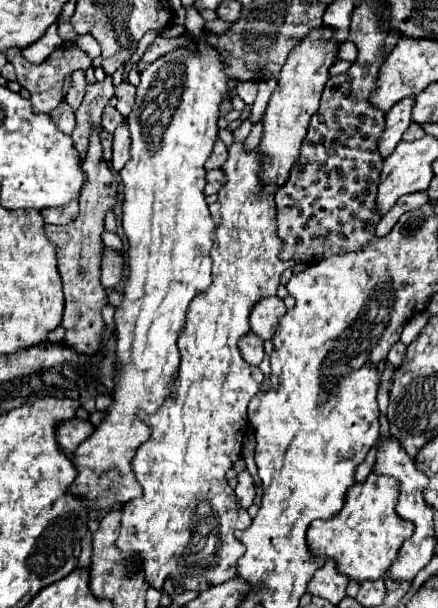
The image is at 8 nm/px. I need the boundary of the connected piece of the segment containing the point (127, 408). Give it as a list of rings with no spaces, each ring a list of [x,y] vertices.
[[[203,30],[201,36],[193,36],[189,32],[185,32],[183,36],[187,36],[195,50],[193,48],[187,48],[187,46],[179,46],[175,48],[173,52],[167,52],[163,56],[159,56],[159,60],[151,62],[143,72],[141,72],[141,84],[137,86],[137,98],[135,98],[135,104],[133,104],[133,110],[131,114],[127,116],[127,124],[129,124],[129,130],[131,130],[131,160],[123,166],[123,170],[119,172],[121,180],[123,180],[123,230],[125,230],[125,236],[129,240],[129,282],[125,284],[125,298],[121,302],[121,306],[117,306],[117,312],[115,312],[115,334],[117,334],[117,362],[119,362],[119,372],[115,376],[115,384],[117,388],[111,392],[113,396],[113,406],[107,408],[107,418],[103,420],[103,424],[99,424],[95,428],[95,432],[75,450],[73,454],[73,464],[77,468],[77,478],[75,478],[75,484],[71,486],[71,492],[75,492],[77,496],[85,498],[87,504],[91,508],[111,508],[111,506],[119,506],[123,502],[129,502],[133,500],[135,496],[139,496],[139,492],[143,492],[139,488],[139,482],[135,480],[135,474],[131,470],[131,456],[135,454],[133,450],[137,446],[141,446],[147,438],[149,438],[149,428],[145,424],[145,416],[153,414],[161,404],[163,400],[169,396],[171,392],[171,386],[177,378],[177,372],[179,372],[179,364],[181,364],[181,352],[179,352],[179,346],[177,346],[177,340],[179,340],[179,332],[183,332],[183,324],[185,324],[185,312],[189,308],[189,302],[199,294],[199,292],[205,292],[211,284],[211,248],[213,248],[213,236],[215,236],[215,224],[209,216],[209,210],[207,210],[207,202],[205,202],[205,176],[207,176],[207,170],[203,168],[203,164],[207,162],[207,158],[211,156],[213,152],[213,146],[217,142],[217,132],[219,132],[219,110],[221,110],[221,104],[225,102],[227,96],[231,96],[231,90],[229,90],[229,82],[233,82],[235,78],[227,76],[225,74],[225,60],[221,56],[221,52],[211,46],[207,42],[207,36],[211,32]]]

